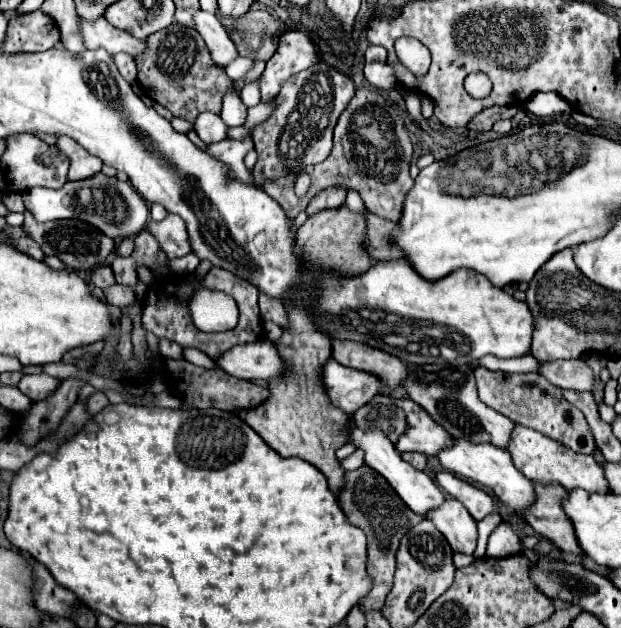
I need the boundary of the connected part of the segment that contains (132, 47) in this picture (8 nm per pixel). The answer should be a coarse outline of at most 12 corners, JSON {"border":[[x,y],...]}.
{"border":[[80,18],[86,48],[136,56],[142,40],[114,28],[106,18]]}

